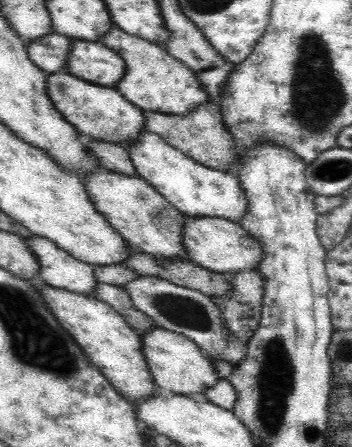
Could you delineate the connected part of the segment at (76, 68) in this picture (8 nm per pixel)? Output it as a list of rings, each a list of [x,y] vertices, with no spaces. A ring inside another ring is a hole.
[[[72,40],[66,71],[94,85],[115,88],[124,77],[126,64],[113,49],[101,42]]]

